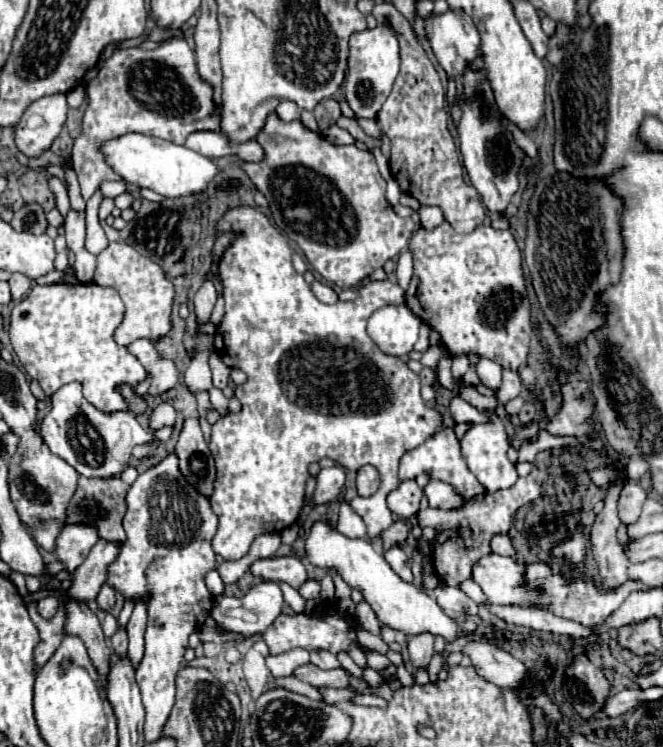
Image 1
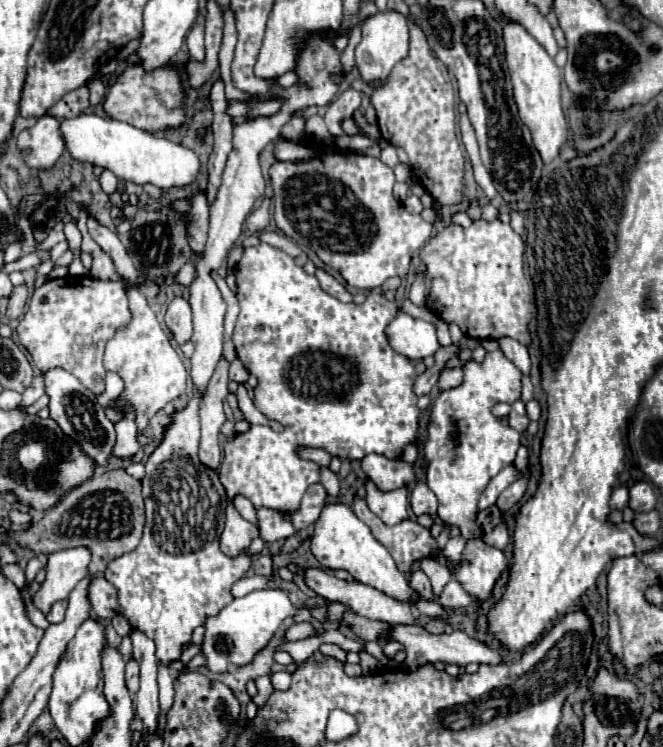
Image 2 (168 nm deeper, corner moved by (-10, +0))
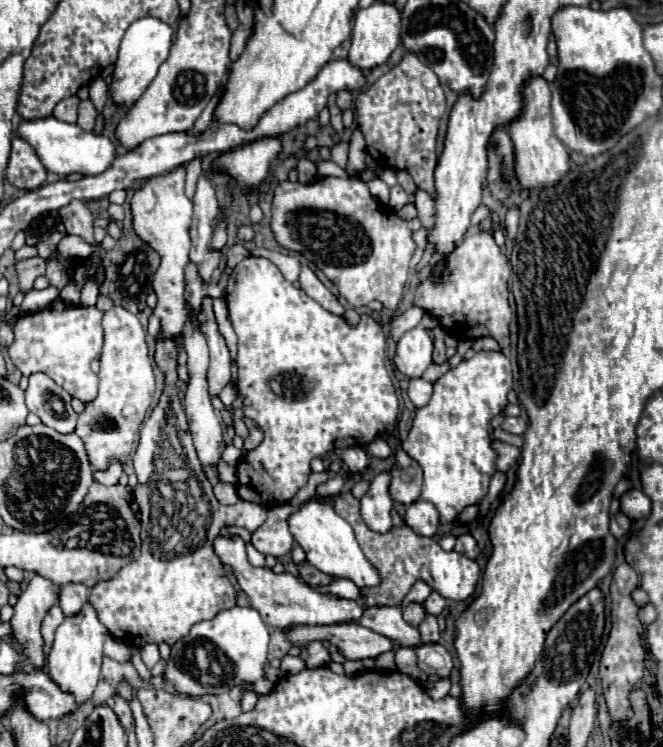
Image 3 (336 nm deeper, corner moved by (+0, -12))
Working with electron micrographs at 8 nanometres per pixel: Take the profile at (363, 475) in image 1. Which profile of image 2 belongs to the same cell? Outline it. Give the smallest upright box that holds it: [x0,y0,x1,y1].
[362,454,414,492]

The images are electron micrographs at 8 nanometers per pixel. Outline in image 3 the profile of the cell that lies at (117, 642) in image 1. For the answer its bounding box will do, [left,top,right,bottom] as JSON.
[114,694,134,730]

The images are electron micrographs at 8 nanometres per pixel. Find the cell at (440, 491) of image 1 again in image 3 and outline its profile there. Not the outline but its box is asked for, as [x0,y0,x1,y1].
[402,350,510,524]

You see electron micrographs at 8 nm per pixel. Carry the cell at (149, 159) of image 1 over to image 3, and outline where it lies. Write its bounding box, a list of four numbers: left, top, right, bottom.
[16,116,114,176]

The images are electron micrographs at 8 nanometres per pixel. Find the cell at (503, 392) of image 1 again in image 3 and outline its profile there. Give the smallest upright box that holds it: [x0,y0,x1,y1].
[492,440,520,472]

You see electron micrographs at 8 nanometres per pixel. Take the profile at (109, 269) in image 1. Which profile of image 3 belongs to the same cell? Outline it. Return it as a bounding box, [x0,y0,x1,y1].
[60,200,94,244]

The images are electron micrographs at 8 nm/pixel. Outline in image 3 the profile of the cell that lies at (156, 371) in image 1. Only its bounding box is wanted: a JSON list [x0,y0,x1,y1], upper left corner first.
[74,306,156,470]

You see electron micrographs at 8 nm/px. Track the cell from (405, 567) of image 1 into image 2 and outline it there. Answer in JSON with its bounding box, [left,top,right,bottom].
[410,570,434,600]

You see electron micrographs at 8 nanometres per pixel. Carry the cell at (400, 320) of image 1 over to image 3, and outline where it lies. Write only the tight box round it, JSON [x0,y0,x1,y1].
[394,316,438,378]

